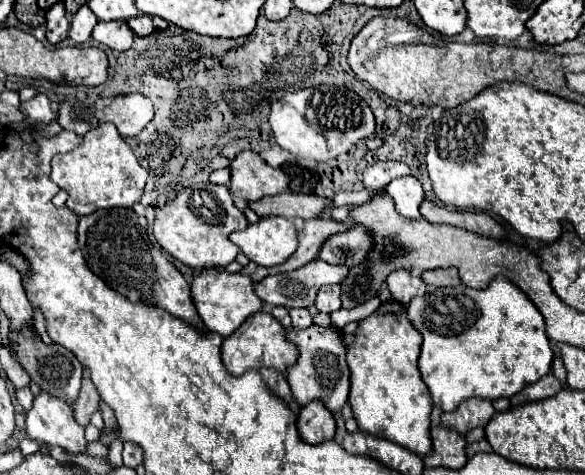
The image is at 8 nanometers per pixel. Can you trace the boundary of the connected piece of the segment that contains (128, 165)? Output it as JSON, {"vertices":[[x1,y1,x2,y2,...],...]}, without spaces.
{"vertices":[[101,124,83,136,79,148,69,154,59,154,51,160,49,178,69,194,67,206,73,208,75,214,85,216,99,208,131,208,143,196,147,170,139,164,131,146,123,140,117,128,113,124]]}

